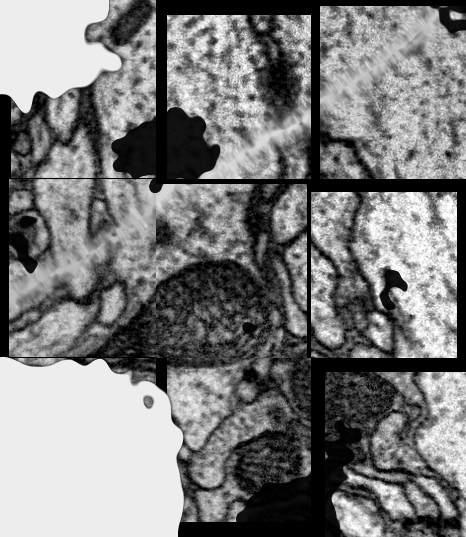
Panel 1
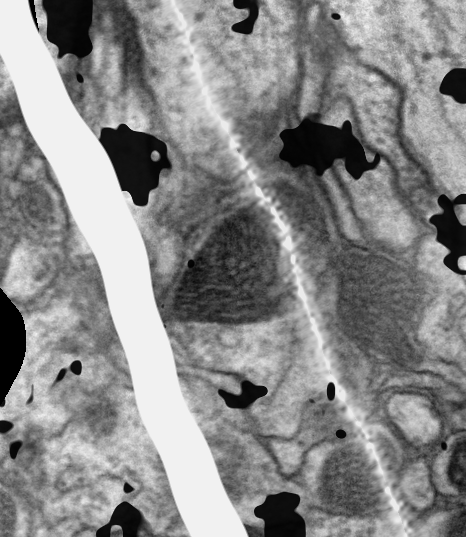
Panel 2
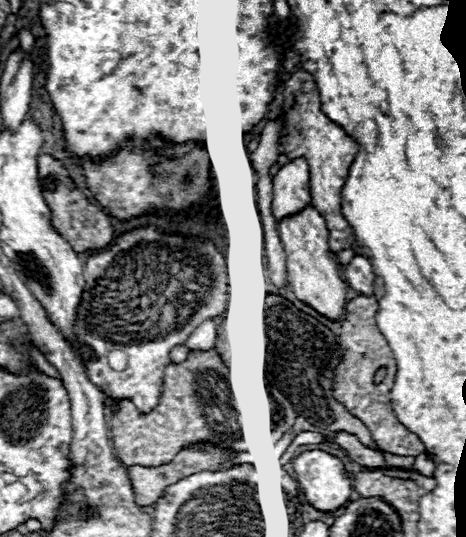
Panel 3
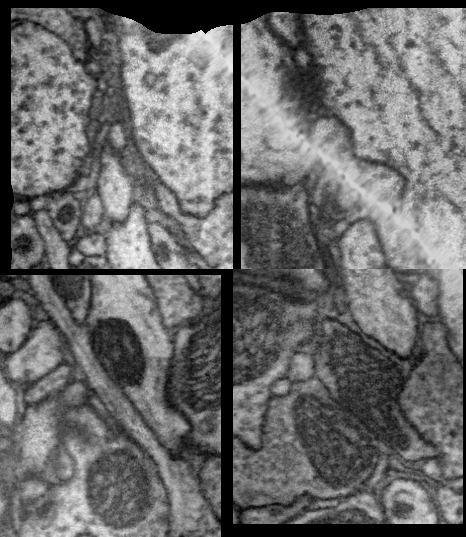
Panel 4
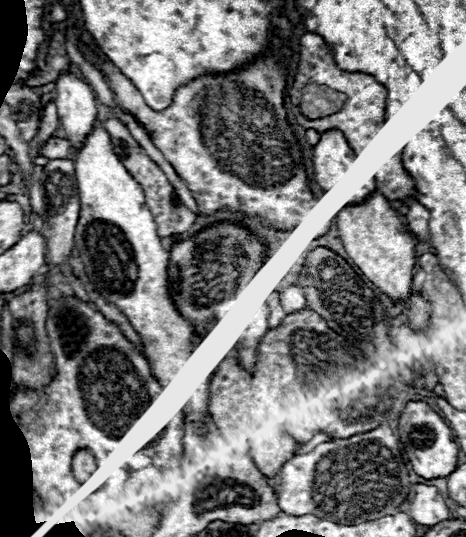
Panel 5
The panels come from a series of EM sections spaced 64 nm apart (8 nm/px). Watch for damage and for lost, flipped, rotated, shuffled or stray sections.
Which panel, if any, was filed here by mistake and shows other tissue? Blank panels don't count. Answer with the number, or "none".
none

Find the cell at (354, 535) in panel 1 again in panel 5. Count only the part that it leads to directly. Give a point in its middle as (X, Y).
(431, 446)

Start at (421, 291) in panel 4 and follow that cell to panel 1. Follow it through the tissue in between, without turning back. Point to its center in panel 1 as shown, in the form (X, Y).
(381, 332)

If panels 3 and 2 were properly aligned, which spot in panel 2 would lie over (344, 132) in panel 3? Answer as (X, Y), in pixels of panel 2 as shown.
(382, 76)

